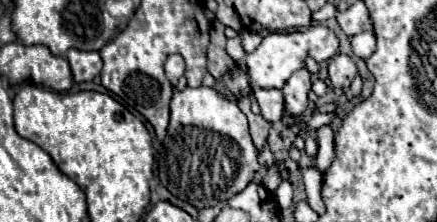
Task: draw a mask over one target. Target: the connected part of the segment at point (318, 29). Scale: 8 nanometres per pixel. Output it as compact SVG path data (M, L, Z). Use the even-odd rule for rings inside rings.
M311 25L301 31L293 33L267 33L261 41L261 45L245 57L245 65L249 69L249 79L253 85L259 87L277 87L281 89L285 81L299 69L305 67L305 59L313 58L315 61L327 61L337 53L337 39L331 29L323 25Z

